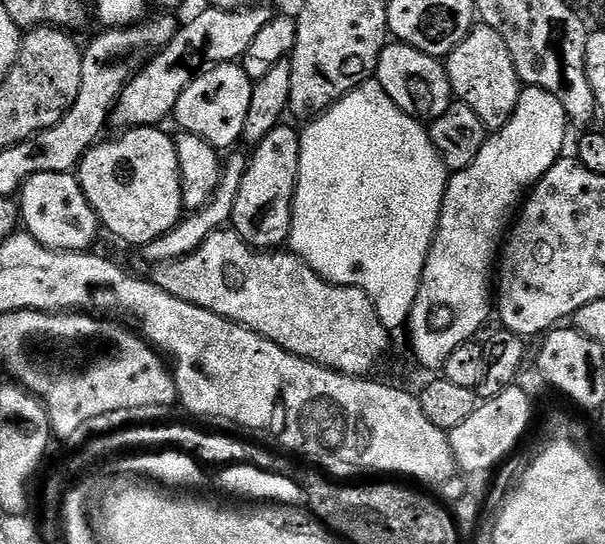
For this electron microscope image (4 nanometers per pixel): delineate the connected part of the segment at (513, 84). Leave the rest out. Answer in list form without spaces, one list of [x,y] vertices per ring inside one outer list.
[[[483,25],[473,27],[446,57],[446,66],[453,96],[478,113],[478,121],[482,121],[486,130],[491,133],[508,124],[518,105],[522,84],[514,69],[510,49],[506,49],[506,41],[502,41],[497,31]]]

